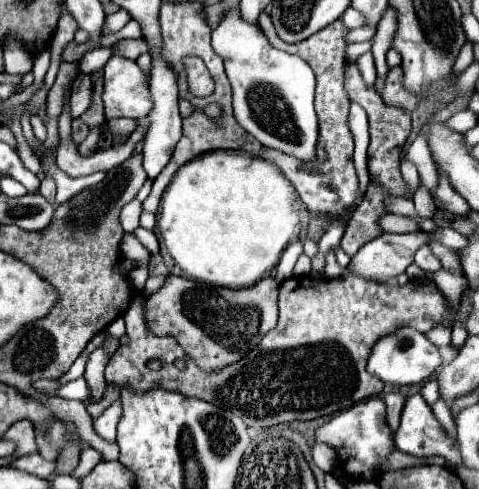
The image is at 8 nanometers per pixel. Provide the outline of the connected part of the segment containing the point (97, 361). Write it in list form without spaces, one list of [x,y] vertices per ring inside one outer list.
[[[107,337],[87,359],[87,369],[85,369],[85,379],[93,391],[93,399],[95,401],[101,401],[103,399],[103,393],[105,393],[105,377],[103,377],[103,371],[105,371],[105,365],[107,361],[111,359],[113,351],[119,347],[119,341],[117,339],[111,339]]]

